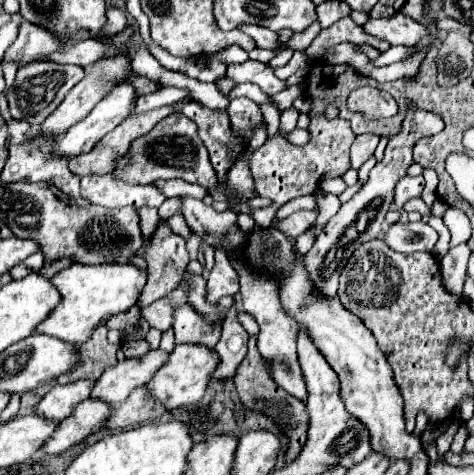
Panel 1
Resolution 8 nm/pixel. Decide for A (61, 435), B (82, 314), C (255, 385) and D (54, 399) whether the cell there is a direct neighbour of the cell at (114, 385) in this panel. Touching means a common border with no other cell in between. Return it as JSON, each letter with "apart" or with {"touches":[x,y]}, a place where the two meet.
{"A":{"touches":[100,400]},"B":"apart","C":"apart","D":{"touches":[91,389]}}

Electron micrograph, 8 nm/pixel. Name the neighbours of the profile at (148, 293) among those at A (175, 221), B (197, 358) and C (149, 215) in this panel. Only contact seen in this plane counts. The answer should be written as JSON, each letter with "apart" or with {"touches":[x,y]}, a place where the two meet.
{"A":{"touches":[172,230]},"B":"apart","C":{"touches":[153,234]}}

